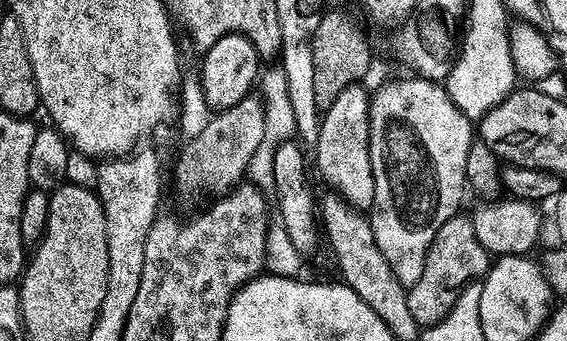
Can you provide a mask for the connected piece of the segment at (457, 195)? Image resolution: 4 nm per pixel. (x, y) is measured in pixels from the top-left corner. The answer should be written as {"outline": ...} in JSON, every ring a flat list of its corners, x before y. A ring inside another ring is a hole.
{"outline":[[405,79,409,81,389,81,386,85,378,87,369,97,369,162,371,163,371,175,373,176,373,201,367,210,367,222,372,242,377,246,385,262,389,264,389,270,393,278,402,287,414,285,419,279,423,269,425,255,429,250,429,244,435,239,435,231,447,223,447,219,458,216,461,205,461,188,466,188,465,167,469,146,475,141,475,129,471,126,470,118,466,117,453,105,452,100,444,88,436,80]]}

